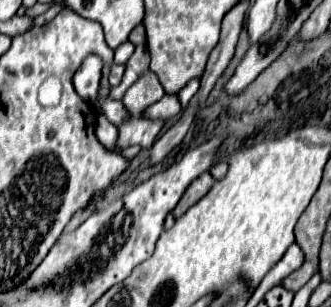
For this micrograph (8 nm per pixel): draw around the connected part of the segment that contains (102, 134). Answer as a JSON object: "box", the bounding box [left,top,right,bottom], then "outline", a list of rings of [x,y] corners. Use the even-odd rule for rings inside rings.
{"box":[95,115,118,148],"outline":[[[101,115],[96,120],[95,135],[100,143],[107,148],[113,148],[117,144],[118,131],[116,126]]]}

